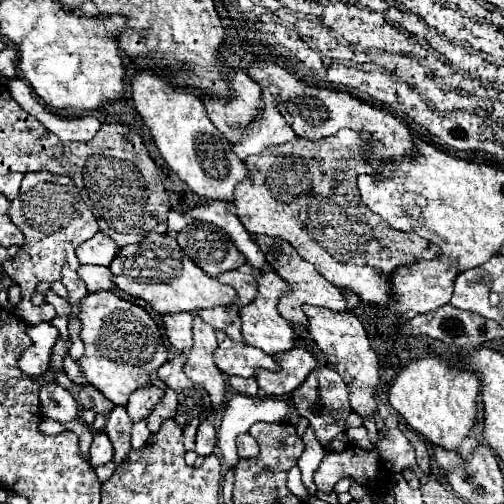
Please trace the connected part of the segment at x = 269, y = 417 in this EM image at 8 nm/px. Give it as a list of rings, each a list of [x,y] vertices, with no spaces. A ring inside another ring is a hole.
[[[236,394],[226,404],[220,430],[218,430],[218,448],[222,462],[228,468],[238,464],[236,438],[250,430],[256,422],[284,422],[288,416],[288,402],[284,398],[250,398]]]

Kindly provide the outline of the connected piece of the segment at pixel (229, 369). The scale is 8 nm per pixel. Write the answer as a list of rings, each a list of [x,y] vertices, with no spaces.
[[[216,330],[216,338],[218,338],[218,350],[214,354],[216,356],[214,362],[224,374],[250,378],[260,368],[266,368],[272,372],[280,370],[274,356],[268,356],[266,352],[262,352],[258,348],[248,346],[244,342],[234,342],[220,330]]]

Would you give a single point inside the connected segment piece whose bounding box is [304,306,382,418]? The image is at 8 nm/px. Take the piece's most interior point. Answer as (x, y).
(342, 336)

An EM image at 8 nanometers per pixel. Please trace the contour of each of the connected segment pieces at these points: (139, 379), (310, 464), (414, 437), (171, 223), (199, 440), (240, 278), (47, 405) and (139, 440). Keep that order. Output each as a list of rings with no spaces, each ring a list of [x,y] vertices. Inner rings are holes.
[[[94,292],[82,300],[82,332],[86,354],[78,362],[86,380],[114,404],[126,406],[136,388],[148,388],[150,374],[168,360],[160,326],[150,312],[114,292]]]
[[[312,426],[306,428],[302,440],[304,440],[304,444],[306,444],[306,450],[304,450],[304,454],[300,456],[300,460],[298,460],[298,468],[302,470],[302,482],[306,484],[306,488],[308,488],[308,490],[312,492],[312,496],[314,496],[314,494],[316,494],[316,486],[314,486],[312,476],[314,476],[318,464],[322,464],[322,460],[324,460],[324,456],[326,456],[326,450],[324,450],[324,446],[314,438]]]
[[[400,424],[400,430],[406,434],[406,438],[410,440],[410,444],[416,450],[416,460],[418,460],[420,470],[428,474],[430,472],[430,456],[428,456],[428,448],[426,448],[424,438],[420,438],[412,428],[408,428],[408,424]]]
[[[170,210],[170,214],[168,214],[168,230],[180,232],[186,224],[188,224],[188,220],[186,220],[186,216],[184,216],[184,214],[178,214],[178,212]]]
[[[202,422],[196,434],[196,454],[200,456],[208,456],[216,446],[216,430],[210,422]]]
[[[230,270],[218,276],[218,282],[232,286],[238,292],[238,306],[246,306],[256,298],[256,276],[242,274],[240,270]]]
[[[48,384],[40,390],[40,412],[62,424],[80,418],[80,406],[74,396],[56,384]]]
[[[140,420],[132,426],[132,448],[144,448],[148,442],[150,442],[152,434],[148,432],[148,426],[146,426],[146,420]]]

